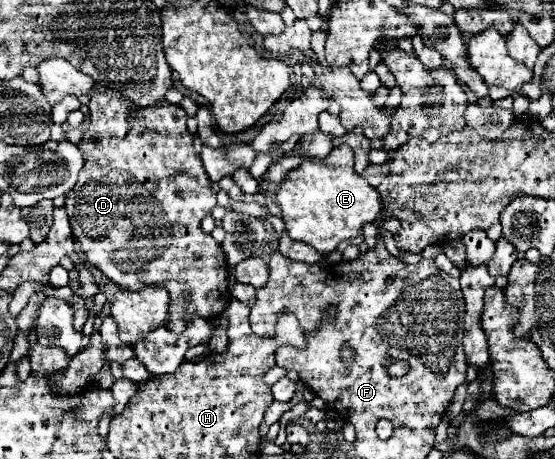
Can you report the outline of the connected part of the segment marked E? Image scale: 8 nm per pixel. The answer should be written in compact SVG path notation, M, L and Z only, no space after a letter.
M347 144L333 148L323 160L303 162L303 166L287 172L285 184L275 194L275 204L281 208L287 234L297 242L311 244L323 256L343 240L355 238L365 222L373 222L381 214L377 190L353 170L353 150Z

